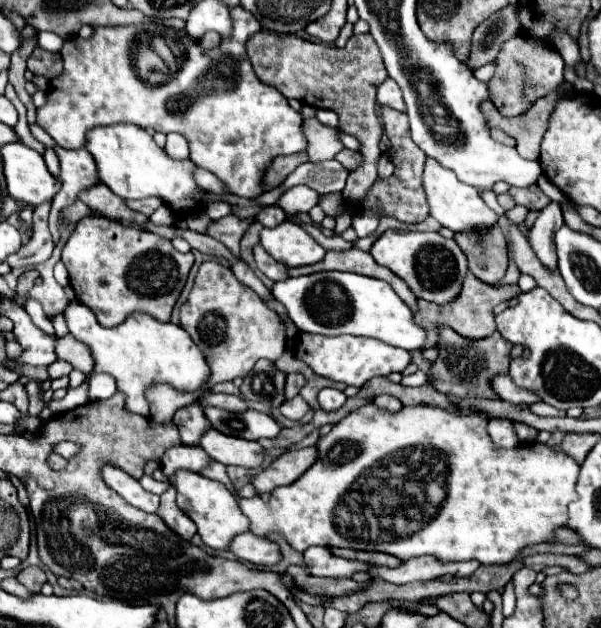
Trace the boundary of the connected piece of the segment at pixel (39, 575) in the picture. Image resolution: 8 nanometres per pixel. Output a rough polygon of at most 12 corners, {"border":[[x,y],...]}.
{"border":[[25,567],[17,575],[27,591],[41,593],[45,579],[39,567]]}

